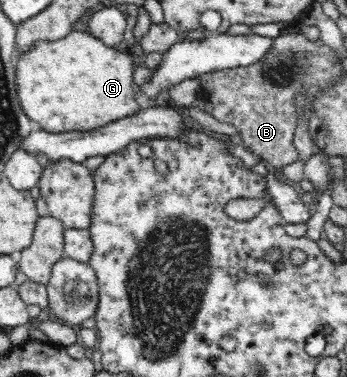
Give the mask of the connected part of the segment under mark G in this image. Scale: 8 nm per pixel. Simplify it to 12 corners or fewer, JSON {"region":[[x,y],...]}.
{"region":[[84,31],[16,57],[35,128],[143,111],[135,62]]}

